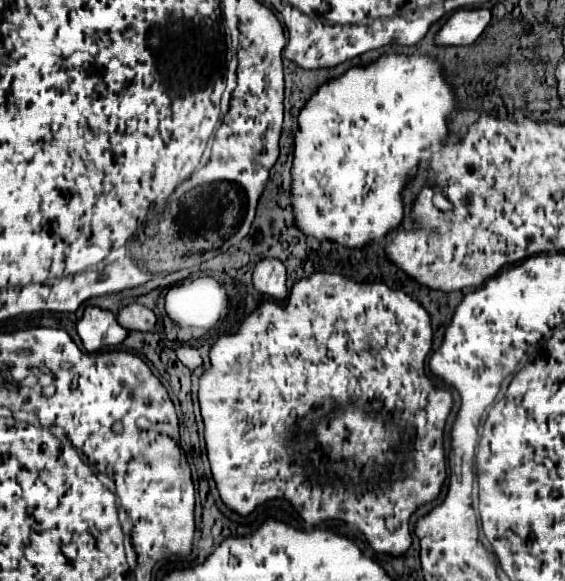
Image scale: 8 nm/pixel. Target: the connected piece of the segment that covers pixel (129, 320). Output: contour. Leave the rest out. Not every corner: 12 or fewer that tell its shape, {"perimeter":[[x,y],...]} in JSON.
{"perimeter":[[129,304],[117,322],[125,330],[149,332],[157,318],[141,304]]}

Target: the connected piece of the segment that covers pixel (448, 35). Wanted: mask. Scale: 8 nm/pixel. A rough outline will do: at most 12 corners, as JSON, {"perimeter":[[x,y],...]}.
{"perimeter":[[461,8],[435,44],[473,44],[491,20],[489,8]]}

